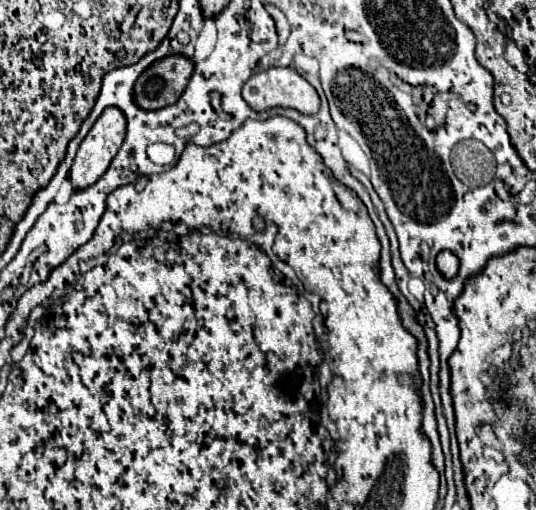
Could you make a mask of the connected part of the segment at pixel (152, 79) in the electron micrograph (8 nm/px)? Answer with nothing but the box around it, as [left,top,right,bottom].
[136,55,194,109]

